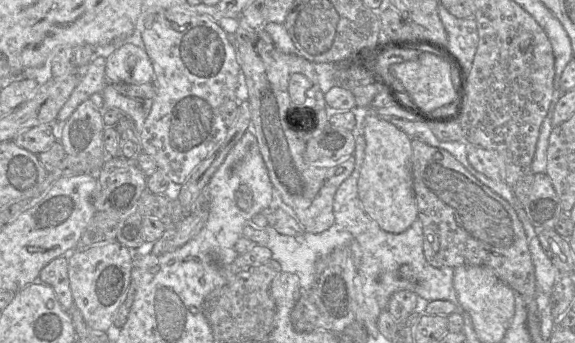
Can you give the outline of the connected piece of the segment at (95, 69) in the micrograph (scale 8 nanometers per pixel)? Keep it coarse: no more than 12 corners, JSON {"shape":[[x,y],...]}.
{"shape":[[97,57],[80,70],[79,82],[56,121],[66,121],[82,102],[101,93],[106,58]]}

